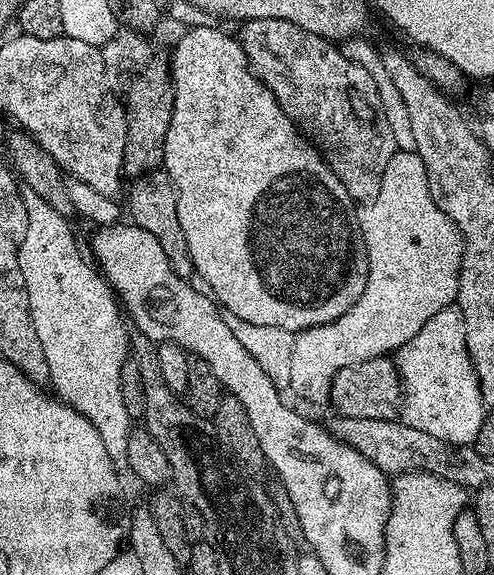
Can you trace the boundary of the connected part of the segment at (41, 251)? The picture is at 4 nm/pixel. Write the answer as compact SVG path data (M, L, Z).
M24 192L24 205L28 221L26 238L22 238L22 246L18 250L18 266L22 270L30 302L30 318L34 322L34 330L38 330L38 339L42 341L42 350L45 351L47 365L50 366L51 387L56 387L54 392L59 399L78 410L78 414L82 414L82 418L86 418L90 426L94 426L94 430L102 434L102 446L106 446L106 454L110 454L113 466L117 470L127 469L126 446L134 430L134 418L126 414L120 389L120 331L126 325L126 320L118 297L108 287L108 281L90 263L89 257L80 253L76 236L68 225L69 217L58 214L58 210L50 206L50 202L42 202L42 198L38 198L38 194L33 192Z

